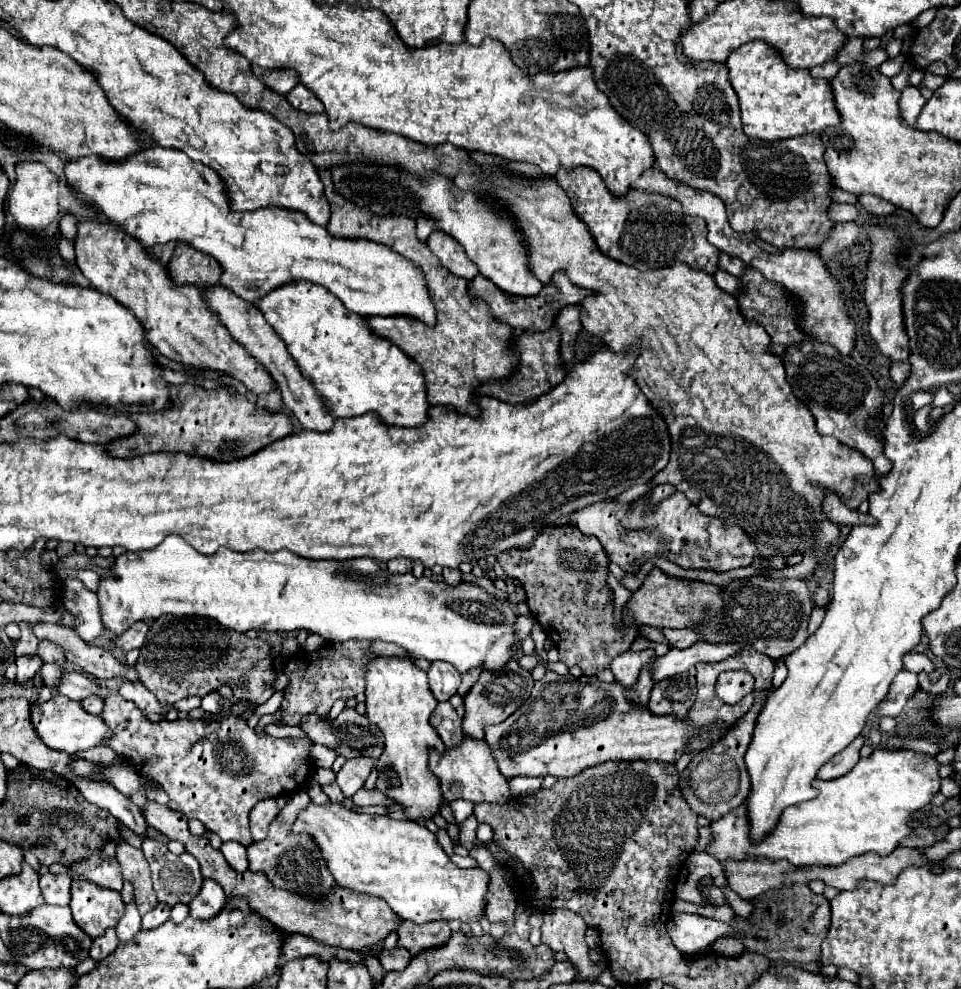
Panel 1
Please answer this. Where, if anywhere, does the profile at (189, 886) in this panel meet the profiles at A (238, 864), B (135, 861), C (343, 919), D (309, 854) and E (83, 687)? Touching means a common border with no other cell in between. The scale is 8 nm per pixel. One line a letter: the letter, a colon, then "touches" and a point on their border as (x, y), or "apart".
A: apart
B: touches (151, 874)
C: touches (197, 863)
D: apart
E: apart

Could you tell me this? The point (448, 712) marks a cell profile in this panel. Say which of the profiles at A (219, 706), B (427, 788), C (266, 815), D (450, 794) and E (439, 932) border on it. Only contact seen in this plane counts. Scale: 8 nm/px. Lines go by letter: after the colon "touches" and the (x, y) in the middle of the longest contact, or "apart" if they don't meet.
A: apart
B: touches (433, 726)
C: apart
D: touches (457, 744)
E: apart

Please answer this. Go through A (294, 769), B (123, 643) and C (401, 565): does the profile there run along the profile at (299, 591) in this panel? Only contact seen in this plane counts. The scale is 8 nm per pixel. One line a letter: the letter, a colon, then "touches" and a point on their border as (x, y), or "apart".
A: apart
B: touches (132, 625)
C: touches (396, 572)

